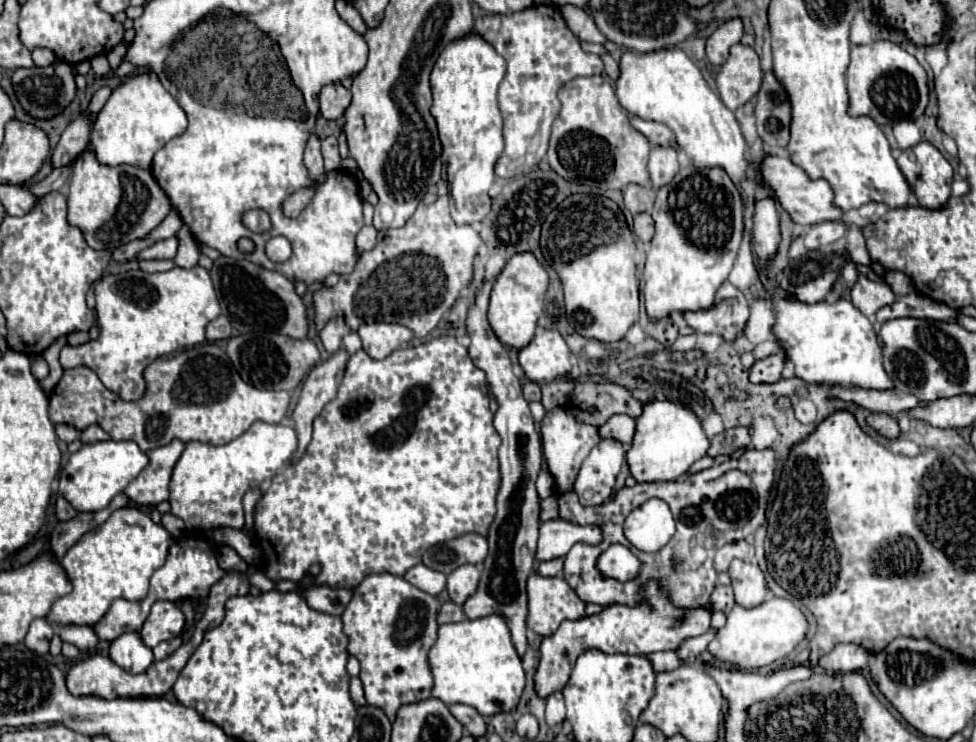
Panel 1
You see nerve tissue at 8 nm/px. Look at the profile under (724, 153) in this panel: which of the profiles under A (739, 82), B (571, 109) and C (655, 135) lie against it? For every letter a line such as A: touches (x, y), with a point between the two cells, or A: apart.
A: touches (727, 107)
B: touches (617, 97)
C: touches (656, 121)

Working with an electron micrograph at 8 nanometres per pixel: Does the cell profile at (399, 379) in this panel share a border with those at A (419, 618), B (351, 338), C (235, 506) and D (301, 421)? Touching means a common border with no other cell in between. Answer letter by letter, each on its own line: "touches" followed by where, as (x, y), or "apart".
A: touches (377, 573)
B: touches (355, 351)
C: touches (278, 472)
D: touches (322, 411)

